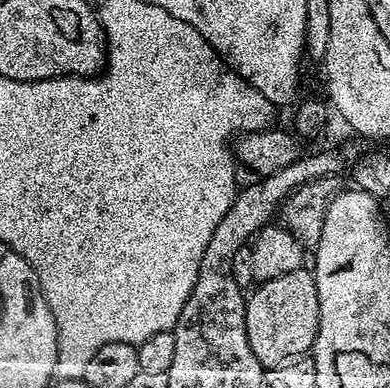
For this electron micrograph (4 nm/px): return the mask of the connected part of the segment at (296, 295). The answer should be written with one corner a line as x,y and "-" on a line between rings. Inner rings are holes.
309,267
292,270
292,274
280,274
280,278
263,280
246,296
249,342
256,358
267,370
297,361
305,352
307,355
314,347
319,326
320,298
316,294
314,274

